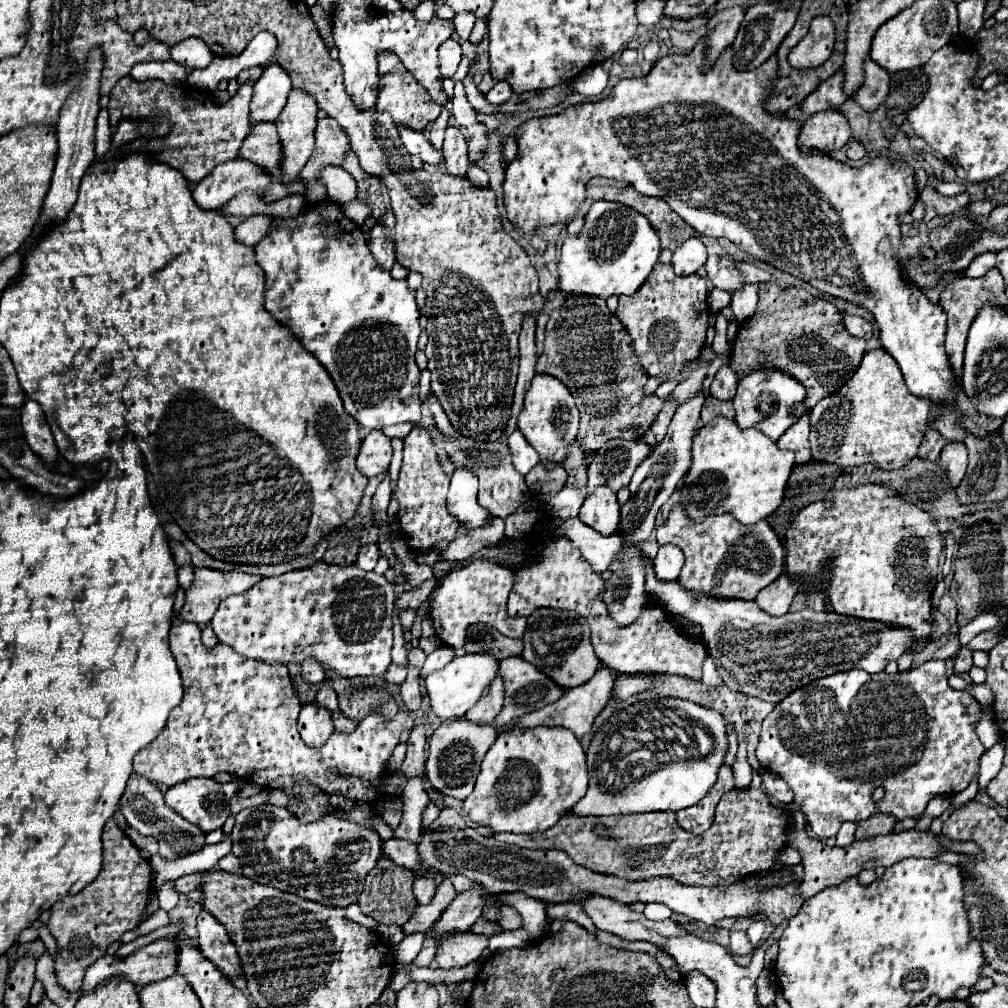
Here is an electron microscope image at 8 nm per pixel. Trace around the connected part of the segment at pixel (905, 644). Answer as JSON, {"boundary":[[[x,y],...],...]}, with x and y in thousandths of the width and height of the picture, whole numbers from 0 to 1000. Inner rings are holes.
{"boundary":[[[639,550],[637,558],[641,562],[641,587],[649,591],[665,609],[673,609],[675,613],[696,621],[696,635],[700,639],[700,645],[708,653],[710,665],[714,673],[718,675],[718,679],[726,685],[756,692],[760,696],[772,698],[774,694],[778,694],[778,690],[782,690],[790,683],[796,683],[798,679],[804,679],[806,675],[812,675],[815,671],[823,671],[829,667],[839,667],[845,663],[853,663],[859,667],[875,667],[883,655],[891,655],[899,647],[899,643],[905,643],[909,639],[905,625],[899,621],[883,621],[871,615],[853,615],[853,613],[835,611],[829,607],[796,605],[788,609],[782,607],[774,613],[762,611],[748,597],[742,597],[742,595],[690,589],[679,583],[673,575],[657,577],[651,573],[649,558],[643,550]]]}

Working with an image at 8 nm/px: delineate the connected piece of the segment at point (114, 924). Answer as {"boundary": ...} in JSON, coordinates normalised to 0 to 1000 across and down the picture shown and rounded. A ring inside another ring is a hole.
{"boundary":[[[107,813],[101,827],[103,837],[103,855],[101,863],[91,877],[87,877],[81,885],[67,889],[56,895],[50,901],[48,923],[56,933],[56,946],[54,946],[54,962],[58,978],[71,984],[71,980],[79,980],[81,960],[91,956],[105,946],[105,940],[117,933],[123,925],[135,921],[143,909],[145,897],[151,891],[153,877],[151,877],[151,859],[147,853],[139,849],[139,843],[133,835],[113,817]],[[81,915],[91,915],[89,923],[81,923]]]}

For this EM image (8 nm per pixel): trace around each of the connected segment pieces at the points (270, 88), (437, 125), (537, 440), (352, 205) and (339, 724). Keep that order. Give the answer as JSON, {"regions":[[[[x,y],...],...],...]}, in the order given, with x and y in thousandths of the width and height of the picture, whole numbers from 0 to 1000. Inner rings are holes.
{"regions":[[[[268,63],[262,67],[262,73],[252,83],[250,97],[250,123],[254,121],[272,121],[280,107],[284,105],[286,93],[290,89],[288,73],[278,63]]],[[[438,109],[437,111],[437,115],[429,121],[429,125],[427,125],[427,141],[429,141],[429,145],[431,147],[438,147],[438,139],[440,139],[440,129],[442,129],[442,125],[444,125],[444,119],[446,119],[446,111],[444,109]]],[[[532,371],[520,395],[520,407],[514,413],[514,425],[536,450],[538,458],[558,460],[562,452],[562,442],[573,433],[573,405],[565,387],[554,375]]],[[[351,198],[351,200],[345,200],[345,202],[339,202],[339,210],[341,210],[343,216],[347,216],[355,224],[359,224],[359,220],[367,214],[367,204],[359,198]]],[[[331,710],[331,722],[333,722],[333,726],[339,726],[339,728],[345,728],[345,726],[349,726],[355,718],[351,716],[351,714],[347,714],[347,712],[343,712],[343,710]]]]}

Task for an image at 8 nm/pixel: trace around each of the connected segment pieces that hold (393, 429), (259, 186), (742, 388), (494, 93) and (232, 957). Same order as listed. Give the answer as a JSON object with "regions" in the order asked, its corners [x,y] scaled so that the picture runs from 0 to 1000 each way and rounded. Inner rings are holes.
{"regions":[[[[401,419],[401,421],[391,421],[391,423],[381,425],[381,431],[387,433],[387,435],[401,435],[401,433],[405,433],[405,429],[407,429],[409,425],[411,425],[411,421],[405,421],[405,419]]],[[[234,157],[216,163],[204,177],[192,185],[192,198],[202,208],[216,208],[226,198],[242,188],[252,188],[262,200],[262,188],[272,181],[272,175],[256,163]]],[[[758,359],[752,365],[746,365],[732,377],[730,393],[726,395],[730,407],[730,419],[734,425],[752,425],[764,437],[772,437],[794,413],[802,411],[800,403],[800,385],[786,375],[782,369],[772,365],[762,365]]],[[[496,79],[496,81],[482,93],[482,97],[484,97],[486,101],[502,101],[506,95],[508,95],[508,87],[506,87],[506,83],[500,81],[500,79]]],[[[204,903],[196,907],[196,940],[208,954],[212,954],[222,964],[222,968],[230,970],[238,962],[234,940],[230,938],[222,917],[218,917]]]]}

